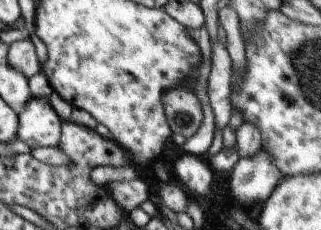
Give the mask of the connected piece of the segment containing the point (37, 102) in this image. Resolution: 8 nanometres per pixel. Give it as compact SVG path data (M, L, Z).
M31 97L23 111L18 113L17 137L35 147L59 147L61 143L62 119L55 112L48 99Z

